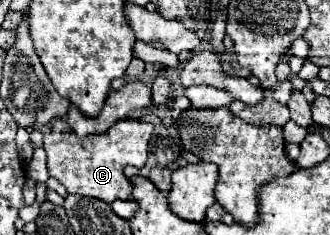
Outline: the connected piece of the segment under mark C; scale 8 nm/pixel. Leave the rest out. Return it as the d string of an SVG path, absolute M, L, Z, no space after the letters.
M123 119L101 135L89 135L87 139L79 139L67 131L65 121L55 121L51 133L43 137L43 149L47 151L47 171L69 193L95 197L105 203L113 203L117 199L127 201L131 197L133 187L123 175L123 169L127 165L143 167L149 153L151 133L153 125L137 119Z

